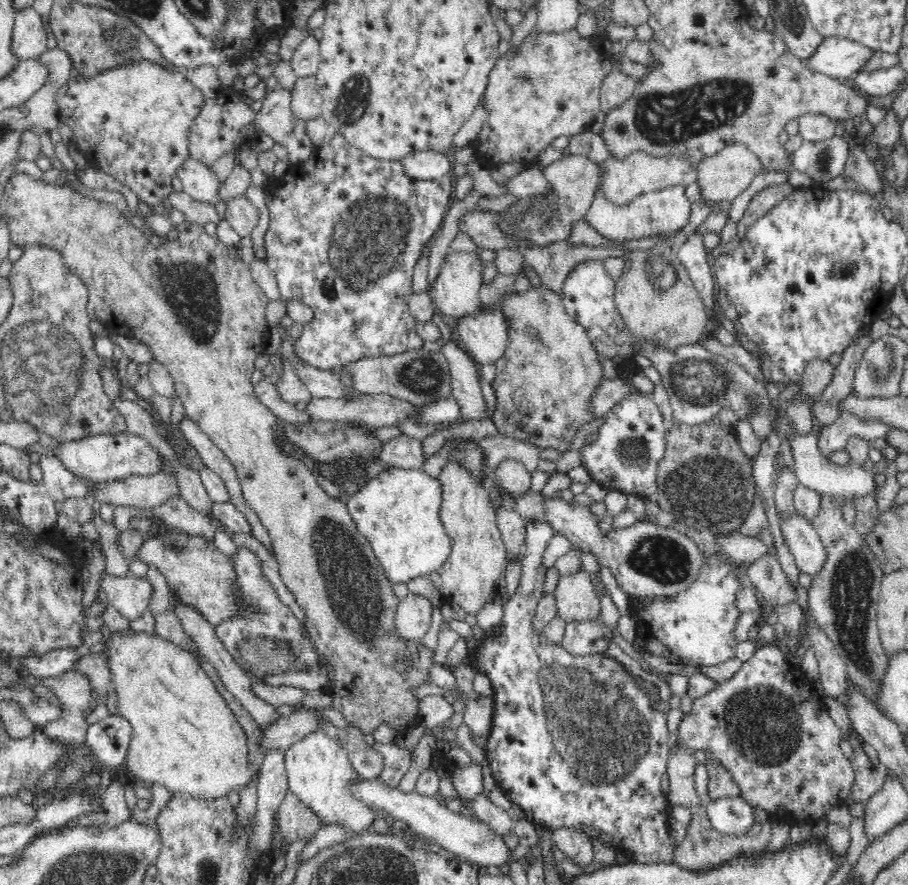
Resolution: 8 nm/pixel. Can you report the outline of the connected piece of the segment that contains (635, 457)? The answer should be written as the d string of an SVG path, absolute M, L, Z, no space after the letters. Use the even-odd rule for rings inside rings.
M643 393L630 394L596 424L596 439L582 441L579 453L584 458L583 466L592 480L609 491L622 491L644 500L657 500L657 470L665 455L667 429L668 425L654 401Z

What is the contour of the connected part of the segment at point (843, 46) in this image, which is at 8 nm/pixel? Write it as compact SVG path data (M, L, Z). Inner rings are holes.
M828 37L818 45L816 54L807 61L808 67L828 75L832 78L839 79L841 81L854 80L856 74L864 71L863 67L868 64L868 60L874 58L874 51L862 43L856 41L850 41L844 37Z

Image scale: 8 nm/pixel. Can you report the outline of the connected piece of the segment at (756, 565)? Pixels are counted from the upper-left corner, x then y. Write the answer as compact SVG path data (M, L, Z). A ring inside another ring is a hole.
M766 552L754 560L750 566L744 568L744 572L754 590L760 592L760 596L768 605L774 607L797 599L797 593L790 587L788 577L782 571L776 554L772 556Z

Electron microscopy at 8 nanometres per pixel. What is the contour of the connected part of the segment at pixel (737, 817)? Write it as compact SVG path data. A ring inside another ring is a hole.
M741 795L705 802L705 810L716 831L734 838L746 834L757 822L754 805Z

